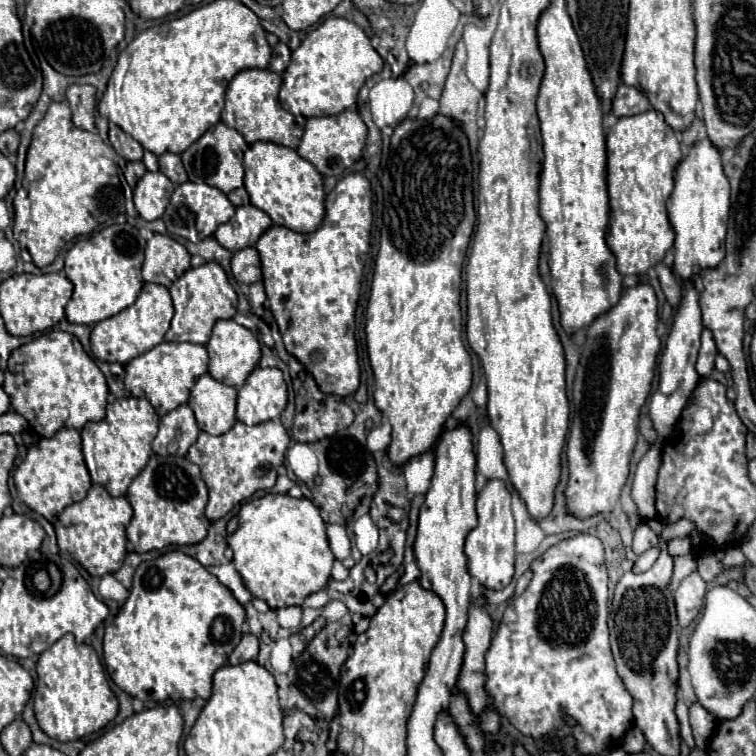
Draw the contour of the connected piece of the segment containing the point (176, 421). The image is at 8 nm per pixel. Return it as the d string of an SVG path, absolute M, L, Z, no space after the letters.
M179 405L167 413L159 423L159 433L153 439L153 451L157 455L187 455L189 445L195 443L199 425L189 405Z

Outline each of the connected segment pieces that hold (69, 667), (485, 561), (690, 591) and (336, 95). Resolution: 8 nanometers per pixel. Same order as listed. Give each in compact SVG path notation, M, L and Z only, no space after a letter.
M71 633L41 653L33 703L39 727L57 741L75 741L103 729L115 719L119 709L119 701L107 683L105 669L95 649L85 643L75 643Z
M489 479L477 497L479 523L465 541L465 555L469 559L469 573L481 581L483 587L503 589L513 579L515 561L515 521L511 511L511 493L501 479Z
M697 571L687 575L679 583L675 591L675 603L677 603L677 617L681 627L687 627L695 619L695 615L701 611L705 593L707 593L707 585Z
M329 17L317 29L309 31L303 43L293 51L291 63L283 73L279 101L293 115L337 115L355 105L357 93L365 79L381 69L383 59L371 47L371 41L363 29L349 19Z

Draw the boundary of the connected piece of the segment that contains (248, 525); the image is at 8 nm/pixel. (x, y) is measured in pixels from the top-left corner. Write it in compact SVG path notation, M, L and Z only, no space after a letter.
M269 493L265 497L251 499L227 523L226 533L226 541L233 549L233 563L241 573L245 587L251 591L253 597L263 599L271 609L279 609L287 605L303 605L305 597L319 589L325 589L327 579L331 577L331 567L335 557L327 543L325 523L315 503L305 497L293 499L289 495Z

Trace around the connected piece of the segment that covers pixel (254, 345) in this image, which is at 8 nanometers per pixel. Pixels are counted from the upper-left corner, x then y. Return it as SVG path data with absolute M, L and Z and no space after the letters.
M225 319L225 321L217 321L211 333L209 343L205 345L209 351L209 375L225 385L231 387L241 387L247 379L247 375L257 367L259 359L261 359L261 345L257 341L257 337L245 329L243 325L235 323L233 319Z

